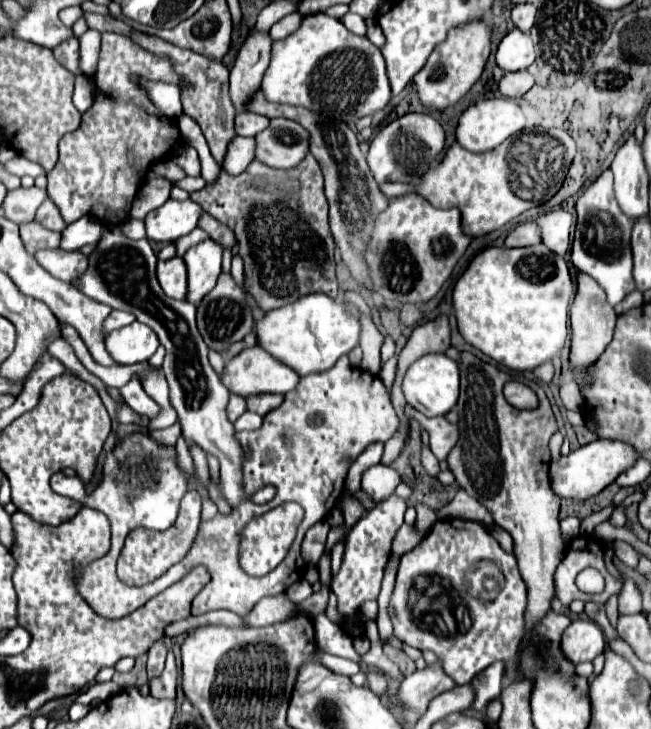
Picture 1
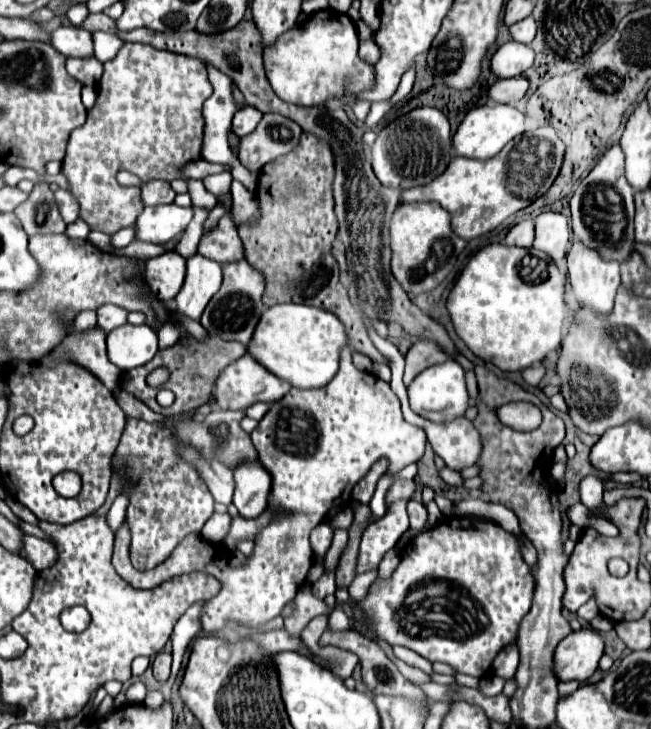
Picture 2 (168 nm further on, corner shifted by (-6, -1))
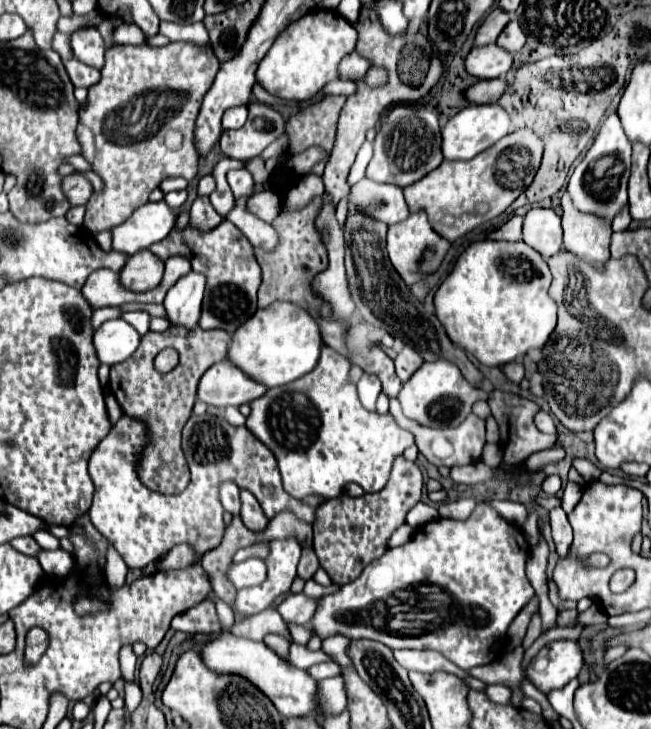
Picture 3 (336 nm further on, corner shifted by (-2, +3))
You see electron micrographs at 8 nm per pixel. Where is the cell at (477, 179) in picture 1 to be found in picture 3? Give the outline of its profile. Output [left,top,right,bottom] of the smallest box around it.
[404,133,520,243]

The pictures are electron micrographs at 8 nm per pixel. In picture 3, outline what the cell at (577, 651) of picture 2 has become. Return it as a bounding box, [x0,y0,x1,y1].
[526,639,582,693]

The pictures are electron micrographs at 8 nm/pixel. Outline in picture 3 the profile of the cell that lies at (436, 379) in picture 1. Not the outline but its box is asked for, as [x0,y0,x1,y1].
[398,363,482,427]

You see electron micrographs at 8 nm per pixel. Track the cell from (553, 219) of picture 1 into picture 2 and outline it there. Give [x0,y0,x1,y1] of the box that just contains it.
[534,213,572,263]

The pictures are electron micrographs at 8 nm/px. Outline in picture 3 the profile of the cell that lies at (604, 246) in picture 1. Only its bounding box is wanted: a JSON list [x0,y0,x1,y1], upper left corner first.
[568,111,632,221]

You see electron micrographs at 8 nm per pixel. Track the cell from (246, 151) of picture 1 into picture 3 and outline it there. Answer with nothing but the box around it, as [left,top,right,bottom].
[226,199,278,251]

